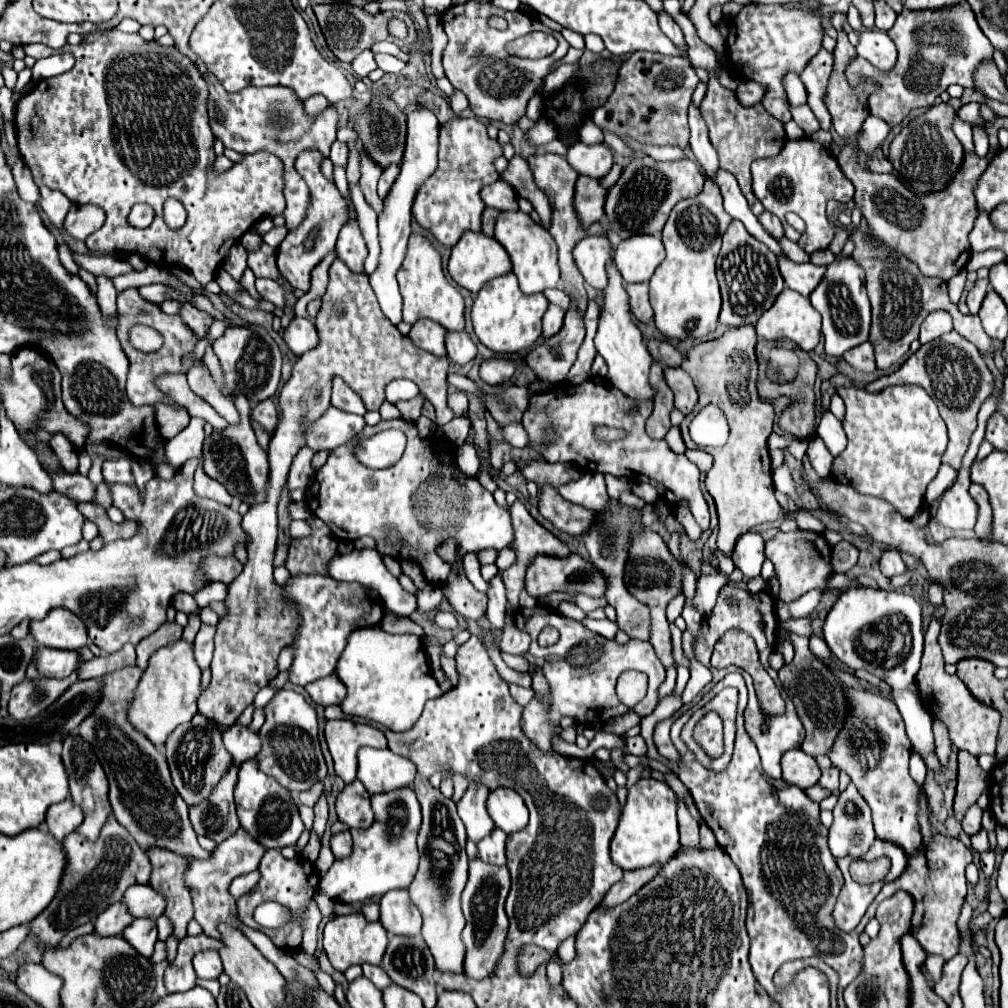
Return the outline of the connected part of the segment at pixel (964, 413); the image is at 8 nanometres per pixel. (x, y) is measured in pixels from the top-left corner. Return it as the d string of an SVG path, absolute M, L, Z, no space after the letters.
M951 330L951 332L935 338L933 342L923 344L893 374L885 374L885 376L869 382L867 390L879 392L891 384L919 384L935 400L935 404L939 406L941 418L945 420L947 430L949 430L949 444L943 454L943 462L953 466L955 470L959 470L961 460L967 452L971 434L977 428L977 412L979 412L981 404L995 390L995 378L993 378L991 370L987 368L983 356L979 354L977 346L973 346L969 340L965 340L959 332Z

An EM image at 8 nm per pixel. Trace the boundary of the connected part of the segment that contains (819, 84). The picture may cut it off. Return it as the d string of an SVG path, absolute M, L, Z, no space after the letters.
M821 48L821 52L807 64L807 68L801 72L801 80L807 90L807 104L821 122L821 130L831 128L831 114L825 106L825 94L827 94L827 80L833 68L833 54Z

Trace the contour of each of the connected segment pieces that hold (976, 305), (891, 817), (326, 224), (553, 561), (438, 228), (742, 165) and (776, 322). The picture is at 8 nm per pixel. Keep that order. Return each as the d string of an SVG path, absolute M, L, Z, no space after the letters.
M985 278L985 280L977 280L975 286L969 290L969 294L967 294L967 306L969 306L971 314L979 312L981 302L983 302L983 298L987 294L987 288L989 288L989 280Z
M847 688L847 696L853 712L847 716L829 758L839 770L849 774L849 778L869 804L877 838L899 844L907 852L907 856L911 856L921 842L917 824L919 786L909 776L911 744L905 734L903 718L895 702L881 698L879 694L867 694L865 690Z
M303 154L297 158L295 168L297 172L303 176L303 180L309 186L309 208L305 212L303 222L299 224L299 228L291 230L285 240L279 244L277 248L277 266L279 272L289 278L289 284L293 288L299 288L303 292L309 290L309 278L311 278L311 270L335 248L335 240L339 230L349 222L349 202L339 194L335 182L327 180L321 170L321 156L317 154Z
M571 554L571 556L565 556L565 558L535 556L535 560L527 568L525 590L533 598L545 596L545 594L549 594L553 590L567 592L567 594L583 592L583 594L589 594L589 596L603 596L603 592L605 592L605 578L591 566L591 562L585 562L579 554Z
M453 118L441 124L439 130L439 166L421 184L413 200L415 220L433 232L433 236L451 248L459 242L465 230L481 230L481 212L485 208L479 192L487 182L499 180L499 172L493 168L493 160L501 156L497 140L487 136L487 128L477 118Z
M709 72L709 88L701 102L701 114L707 122L711 144L719 154L719 166L737 178L737 182L743 190L743 196L747 198L753 214L759 216L765 208L751 190L751 170L749 168L751 168L753 160L757 160L757 158L779 154L779 150L783 148L783 144L787 140L783 124L779 120L775 120L771 114L767 114L761 104L755 104L751 108L739 106L739 102L733 96L733 90L723 88L719 84L719 78L715 72Z
M785 288L775 304L759 318L757 322L757 336L759 338L765 338L765 340L779 340L779 338L789 338L793 340L799 348L803 348L805 352L813 350L817 344L819 344L819 338L821 338L821 316L819 312L811 306L809 298L805 296L799 296L799 292L795 290L789 290Z

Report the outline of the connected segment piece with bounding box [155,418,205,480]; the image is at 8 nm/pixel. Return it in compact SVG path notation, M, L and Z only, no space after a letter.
M191 418L189 426L185 430L181 430L175 438L167 440L165 458L155 468L155 478L171 480L175 476L175 472L183 466L185 460L201 458L201 446L203 446L203 438L205 438L203 424L205 424L205 420Z

